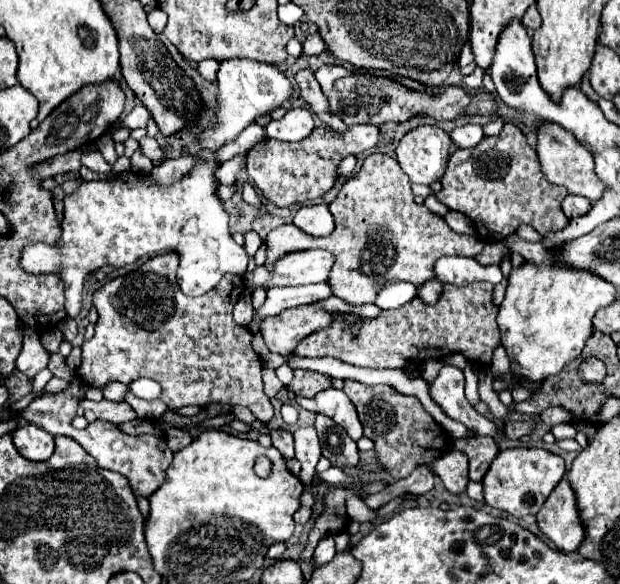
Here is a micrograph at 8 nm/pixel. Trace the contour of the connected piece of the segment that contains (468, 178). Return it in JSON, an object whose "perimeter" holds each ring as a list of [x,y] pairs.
{"perimeter":[[[505,123],[499,135],[483,137],[475,147],[453,151],[439,181],[443,189],[437,193],[437,199],[447,209],[467,215],[485,243],[503,241],[513,235],[519,225],[531,225],[545,235],[561,231],[569,223],[561,209],[567,189],[559,189],[543,177],[535,149],[513,123]]]}

